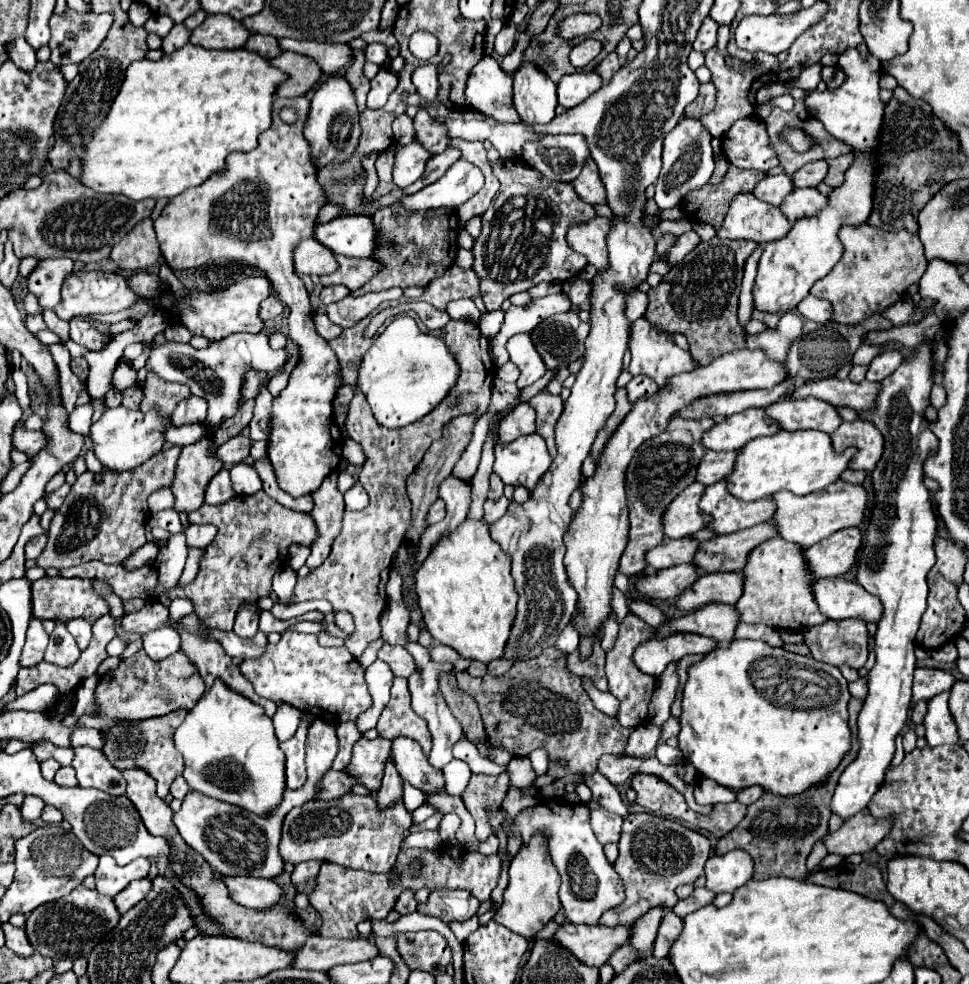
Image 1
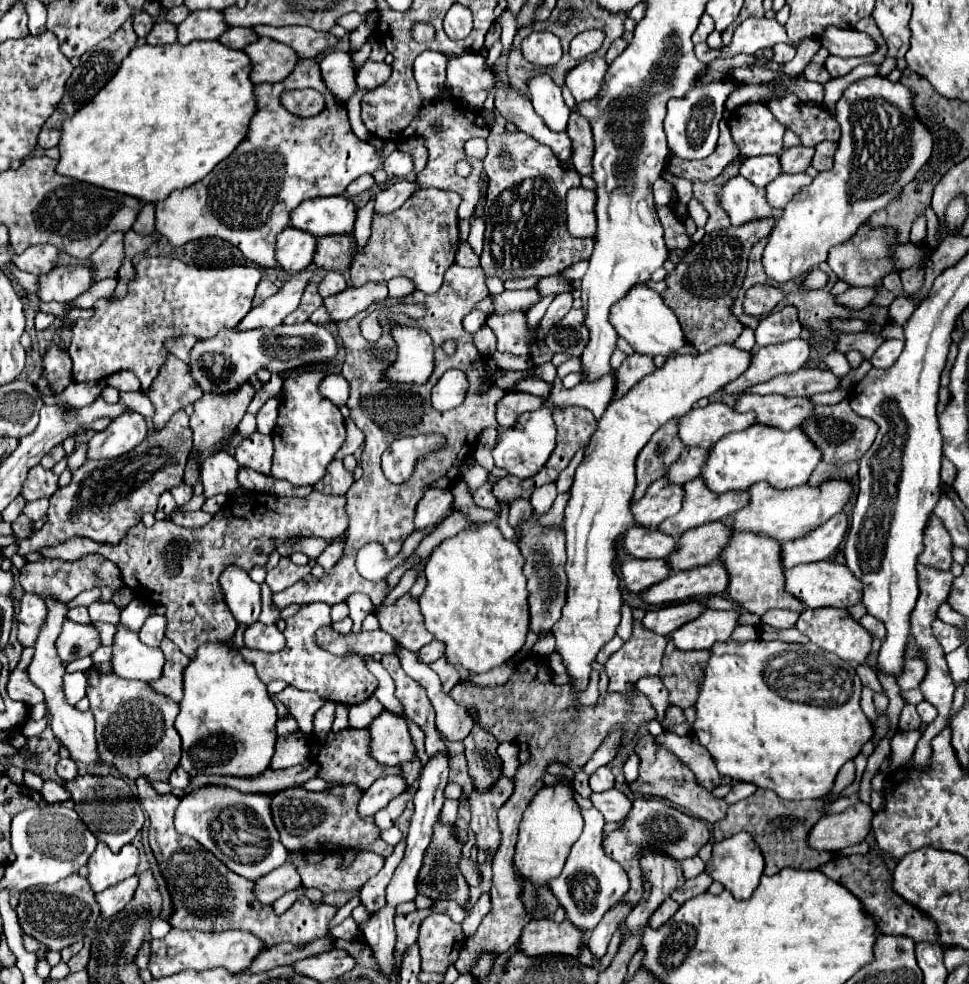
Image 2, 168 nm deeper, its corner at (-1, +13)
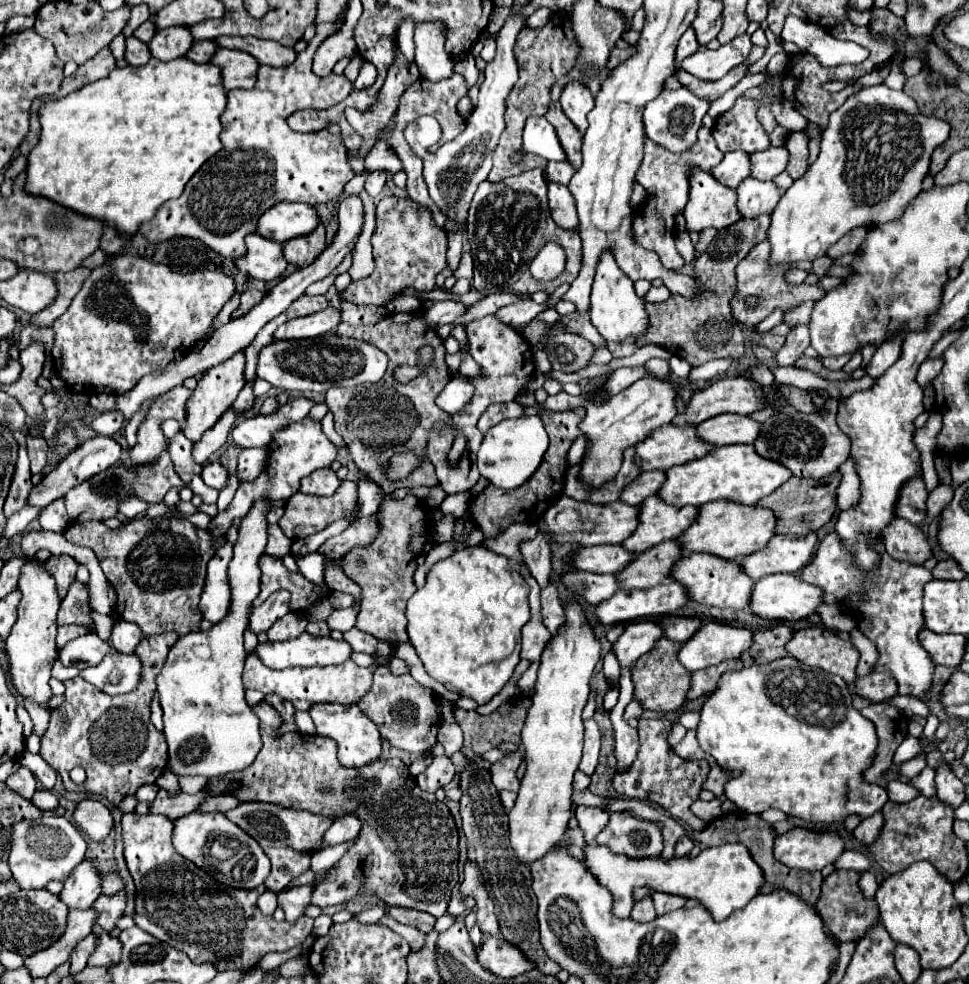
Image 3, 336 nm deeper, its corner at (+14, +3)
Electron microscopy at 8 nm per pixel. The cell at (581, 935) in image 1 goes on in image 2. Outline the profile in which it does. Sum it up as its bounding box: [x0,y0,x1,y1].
[520,919,586,957]

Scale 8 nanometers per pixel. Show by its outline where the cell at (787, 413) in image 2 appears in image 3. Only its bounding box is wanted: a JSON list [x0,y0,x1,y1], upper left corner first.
[697,413,761,447]

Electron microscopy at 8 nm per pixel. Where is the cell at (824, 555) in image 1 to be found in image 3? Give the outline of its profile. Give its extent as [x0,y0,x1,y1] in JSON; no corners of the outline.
[741,533,817,581]

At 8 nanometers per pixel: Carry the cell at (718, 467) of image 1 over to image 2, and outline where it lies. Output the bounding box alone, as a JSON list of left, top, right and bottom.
[666,447,708,483]

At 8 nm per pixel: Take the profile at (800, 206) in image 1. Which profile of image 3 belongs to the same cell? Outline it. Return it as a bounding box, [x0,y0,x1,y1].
[737,177,783,217]

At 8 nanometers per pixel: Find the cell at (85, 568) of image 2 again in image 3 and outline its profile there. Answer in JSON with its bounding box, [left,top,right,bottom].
[47,555,79,599]

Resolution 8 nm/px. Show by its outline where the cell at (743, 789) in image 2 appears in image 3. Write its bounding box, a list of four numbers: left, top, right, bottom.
[693,799,721,823]

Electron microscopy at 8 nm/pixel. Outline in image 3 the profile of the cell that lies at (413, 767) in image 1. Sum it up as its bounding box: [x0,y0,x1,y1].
[309,703,381,767]

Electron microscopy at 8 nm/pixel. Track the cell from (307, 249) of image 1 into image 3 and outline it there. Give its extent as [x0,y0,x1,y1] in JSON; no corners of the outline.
[233,233,287,281]

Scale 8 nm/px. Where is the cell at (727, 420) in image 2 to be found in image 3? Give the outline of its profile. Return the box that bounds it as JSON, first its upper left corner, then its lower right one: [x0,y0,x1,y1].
[635,425,713,471]

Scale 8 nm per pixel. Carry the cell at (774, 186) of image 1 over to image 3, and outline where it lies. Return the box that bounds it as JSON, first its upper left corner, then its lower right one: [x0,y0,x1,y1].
[711,151,751,189]

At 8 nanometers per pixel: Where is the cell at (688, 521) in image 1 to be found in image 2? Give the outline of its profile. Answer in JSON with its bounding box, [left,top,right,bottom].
[632,479,684,529]

